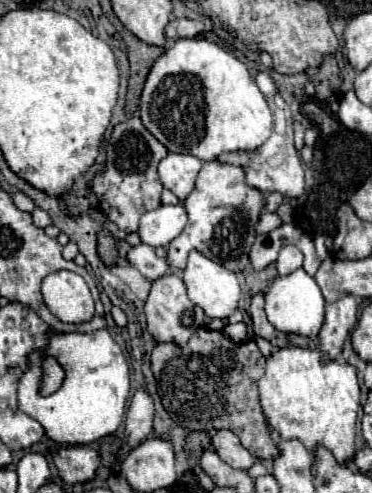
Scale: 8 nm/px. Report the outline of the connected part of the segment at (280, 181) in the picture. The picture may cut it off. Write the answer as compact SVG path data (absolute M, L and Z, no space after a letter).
M260 72L256 76L256 86L260 88L260 92L264 94L272 116L274 116L274 128L270 138L256 150L252 152L230 152L230 154L222 154L218 158L218 162L222 164L234 164L234 166L242 166L244 168L244 178L246 184L270 194L270 192L280 192L286 198L298 198L304 192L304 168L302 168L302 160L300 160L300 152L294 148L294 134L292 134L292 114L288 104L282 100L282 96L278 94L278 88L272 80L272 76L268 72Z

